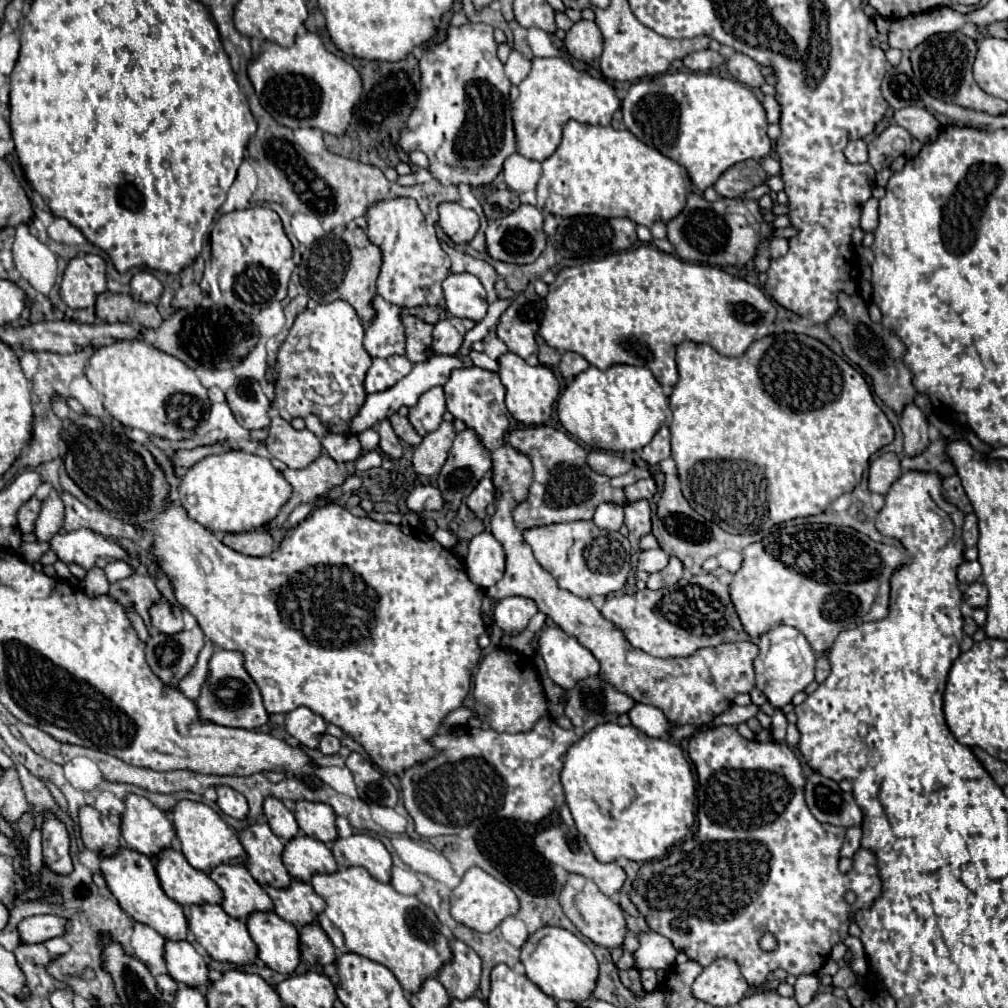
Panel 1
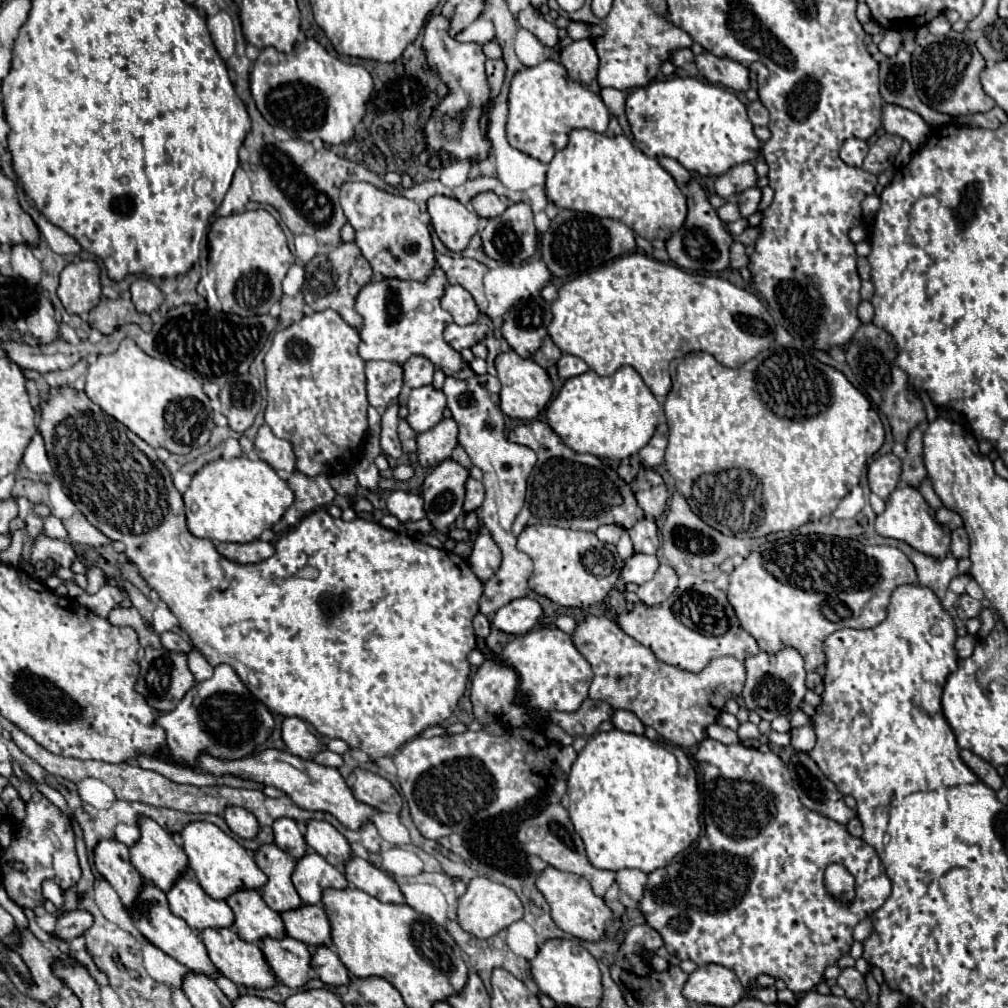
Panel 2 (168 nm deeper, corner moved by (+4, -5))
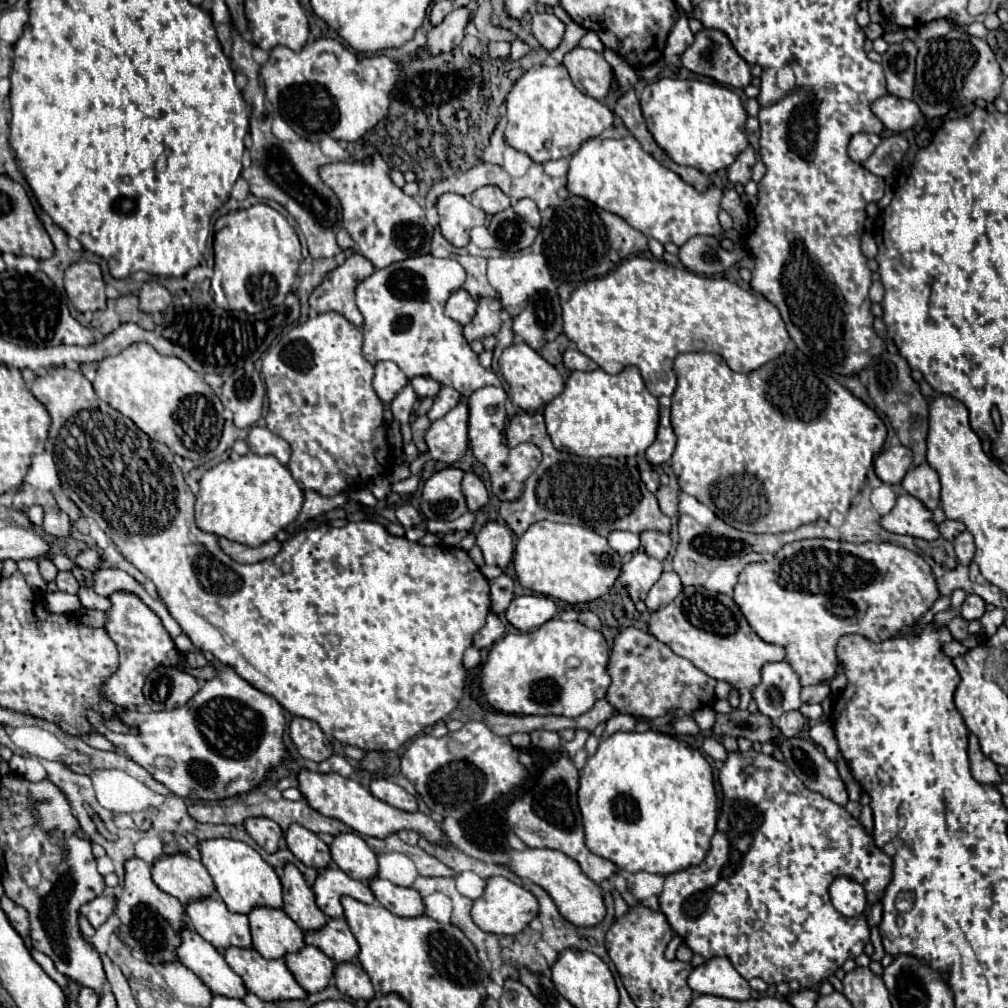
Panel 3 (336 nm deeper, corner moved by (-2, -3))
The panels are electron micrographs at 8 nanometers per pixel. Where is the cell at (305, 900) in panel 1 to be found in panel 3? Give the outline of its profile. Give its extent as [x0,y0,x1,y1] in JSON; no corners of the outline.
[303,919,359,963]

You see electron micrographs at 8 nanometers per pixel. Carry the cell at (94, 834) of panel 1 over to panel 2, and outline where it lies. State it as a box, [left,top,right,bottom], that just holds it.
[95,839,143,911]

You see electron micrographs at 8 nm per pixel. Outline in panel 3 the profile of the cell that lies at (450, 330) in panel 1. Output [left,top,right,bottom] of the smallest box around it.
[463,297,503,343]

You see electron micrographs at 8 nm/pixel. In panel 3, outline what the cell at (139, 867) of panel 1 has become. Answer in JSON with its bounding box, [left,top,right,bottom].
[177,927,247,999]

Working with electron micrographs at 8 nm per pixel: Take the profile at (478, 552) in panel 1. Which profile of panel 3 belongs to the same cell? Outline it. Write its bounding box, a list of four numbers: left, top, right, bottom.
[477,521,513,569]

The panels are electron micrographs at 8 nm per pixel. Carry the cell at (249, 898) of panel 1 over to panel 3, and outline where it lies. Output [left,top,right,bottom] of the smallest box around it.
[249,905,303,959]

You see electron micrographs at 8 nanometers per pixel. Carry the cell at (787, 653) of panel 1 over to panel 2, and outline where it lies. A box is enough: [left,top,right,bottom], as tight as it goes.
[741,649,807,721]

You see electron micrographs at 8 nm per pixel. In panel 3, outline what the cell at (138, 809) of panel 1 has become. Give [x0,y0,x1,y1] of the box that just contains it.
[151,851,215,903]

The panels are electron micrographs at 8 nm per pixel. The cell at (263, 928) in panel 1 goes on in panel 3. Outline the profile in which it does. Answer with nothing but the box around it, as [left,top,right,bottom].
[285,945,335,993]

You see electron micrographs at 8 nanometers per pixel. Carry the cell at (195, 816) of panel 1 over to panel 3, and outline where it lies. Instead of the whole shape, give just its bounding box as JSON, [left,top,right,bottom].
[199,839,281,913]

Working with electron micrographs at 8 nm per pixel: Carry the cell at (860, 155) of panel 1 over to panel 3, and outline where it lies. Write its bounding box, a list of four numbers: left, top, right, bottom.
[849,133,881,163]

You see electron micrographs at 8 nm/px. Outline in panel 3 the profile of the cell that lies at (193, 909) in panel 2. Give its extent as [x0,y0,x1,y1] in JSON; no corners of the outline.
[183,893,251,951]

